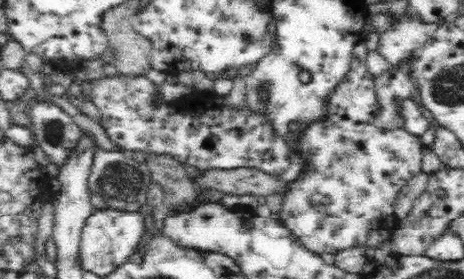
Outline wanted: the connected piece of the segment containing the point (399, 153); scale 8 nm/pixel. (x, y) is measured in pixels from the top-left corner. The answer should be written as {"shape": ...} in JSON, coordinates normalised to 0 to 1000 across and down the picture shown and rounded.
{"shape":[[[776,147],[763,168],[756,247],[711,333],[703,430],[666,444],[642,502],[627,516],[634,541],[659,556],[662,606],[651,638],[621,659],[621,695],[612,699],[608,738],[593,753],[606,763],[593,778],[610,785],[608,806],[631,828],[631,842],[644,849],[649,871],[675,907],[726,907],[761,878],[808,885],[843,857],[843,835],[860,792],[849,771],[851,699],[877,649],[909,616],[909,520],[899,520],[899,487],[881,513],[881,477],[873,477],[856,527],[847,527],[847,513],[834,527],[821,520],[821,484],[813,484],[821,477],[821,455],[800,448],[804,412],[813,405],[813,344],[804,305],[808,265],[797,254],[793,208],[791,168]]]}

